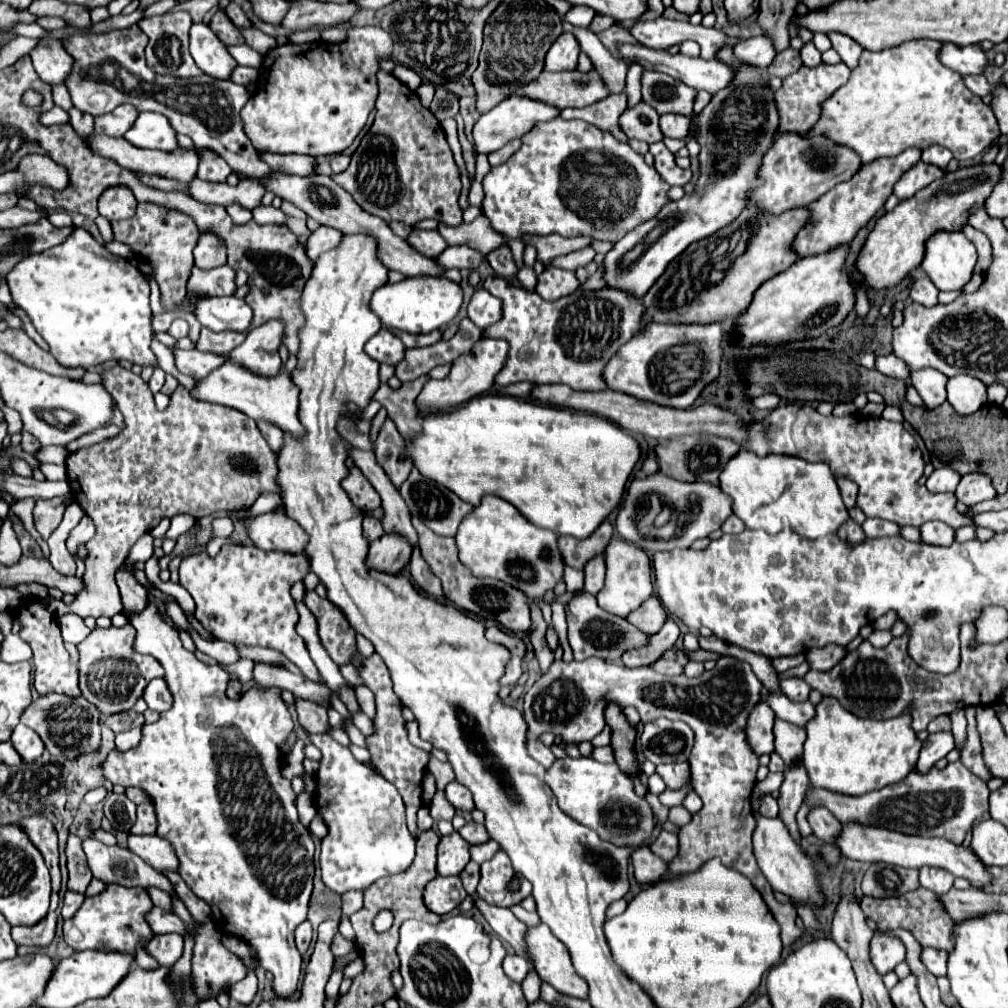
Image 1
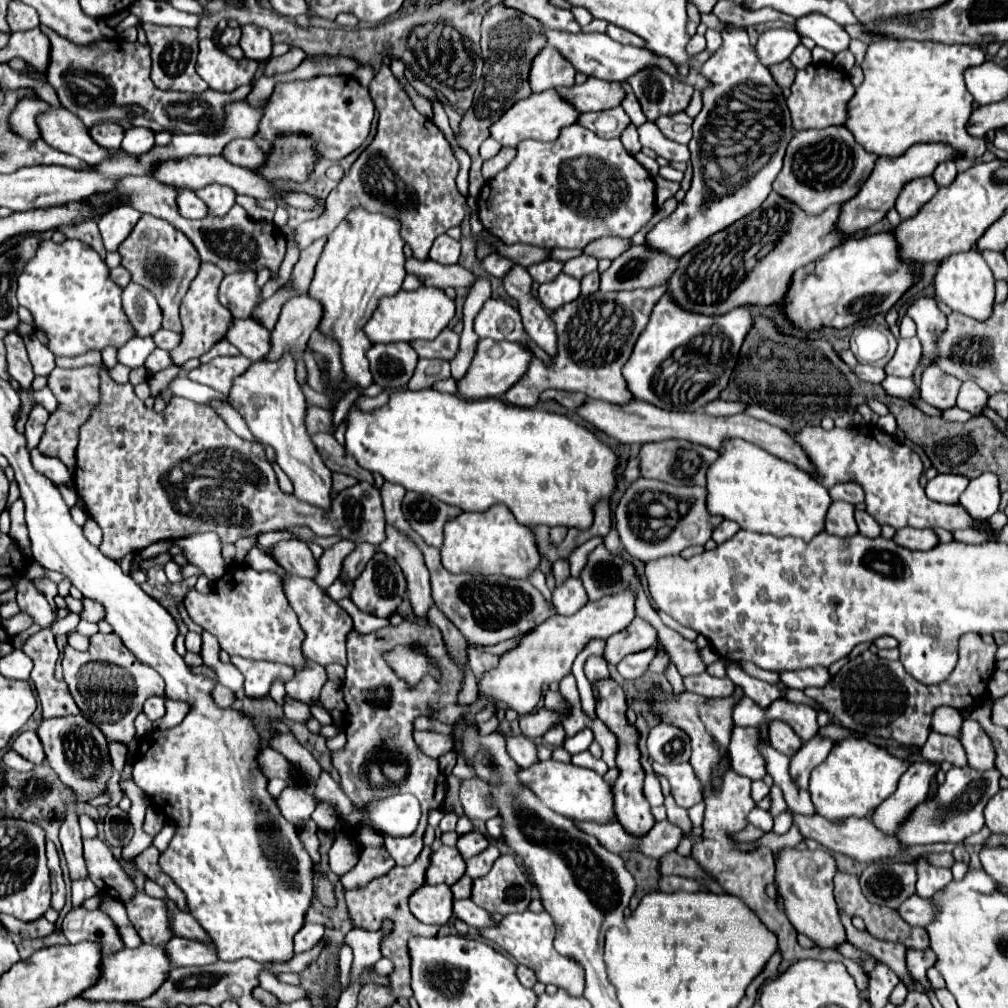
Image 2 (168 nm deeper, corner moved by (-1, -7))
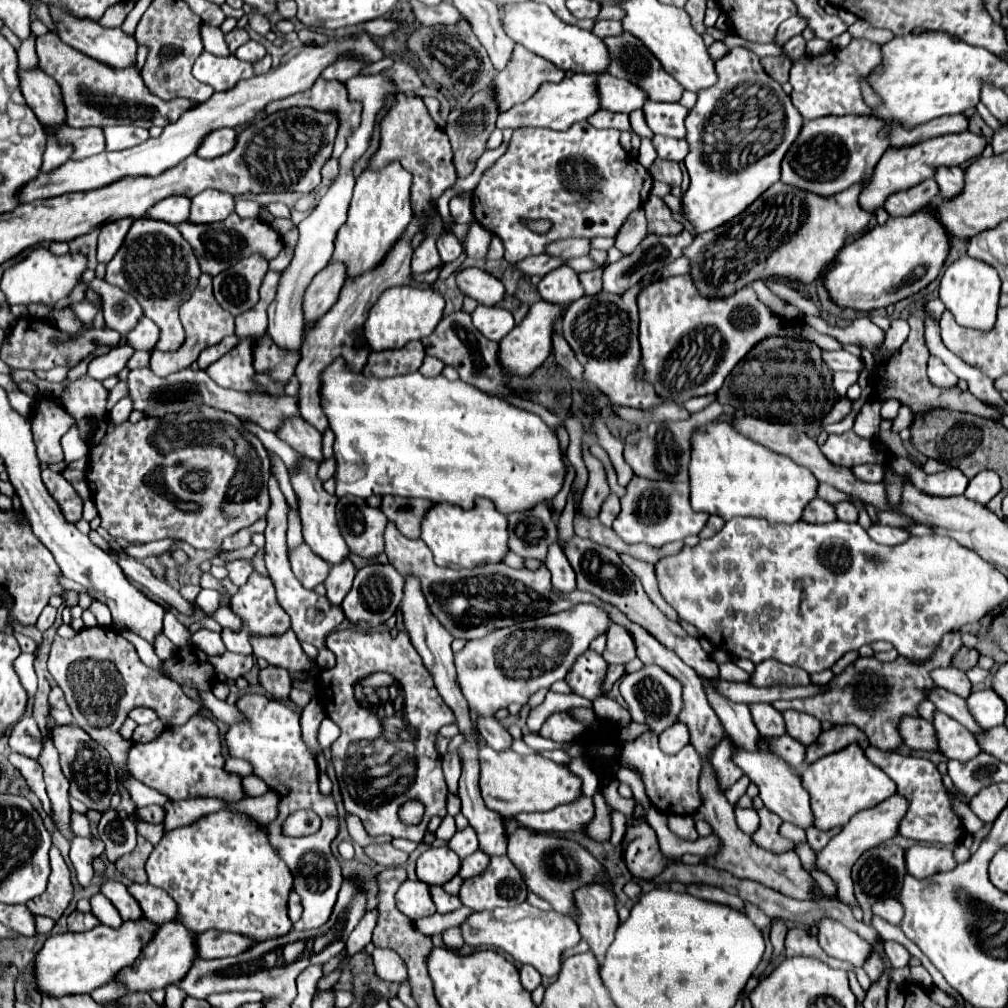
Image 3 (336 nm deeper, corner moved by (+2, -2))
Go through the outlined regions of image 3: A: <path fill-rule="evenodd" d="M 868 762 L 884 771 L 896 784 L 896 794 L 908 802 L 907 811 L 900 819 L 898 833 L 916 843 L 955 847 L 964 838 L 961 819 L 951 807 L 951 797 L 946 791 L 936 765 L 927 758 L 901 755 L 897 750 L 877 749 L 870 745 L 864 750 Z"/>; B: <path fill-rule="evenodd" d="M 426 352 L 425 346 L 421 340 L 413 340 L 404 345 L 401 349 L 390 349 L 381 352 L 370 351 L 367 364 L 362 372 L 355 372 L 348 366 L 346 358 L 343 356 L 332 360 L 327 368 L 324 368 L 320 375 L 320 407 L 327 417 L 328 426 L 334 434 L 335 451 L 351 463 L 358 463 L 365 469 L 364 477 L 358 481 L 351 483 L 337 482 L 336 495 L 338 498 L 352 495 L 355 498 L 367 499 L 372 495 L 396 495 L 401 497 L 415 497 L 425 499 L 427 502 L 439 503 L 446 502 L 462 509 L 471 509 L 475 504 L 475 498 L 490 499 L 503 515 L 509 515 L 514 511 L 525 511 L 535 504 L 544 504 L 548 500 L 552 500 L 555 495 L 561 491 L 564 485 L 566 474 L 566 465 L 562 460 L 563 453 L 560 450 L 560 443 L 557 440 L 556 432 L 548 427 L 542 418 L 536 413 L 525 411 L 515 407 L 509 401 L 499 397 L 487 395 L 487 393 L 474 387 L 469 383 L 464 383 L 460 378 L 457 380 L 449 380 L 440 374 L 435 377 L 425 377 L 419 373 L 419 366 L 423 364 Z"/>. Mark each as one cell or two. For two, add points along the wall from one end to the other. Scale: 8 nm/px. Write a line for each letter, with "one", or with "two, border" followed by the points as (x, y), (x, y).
A: one
B: two, border (417, 371), (400, 374), (395, 377), (380, 377), (361, 372)

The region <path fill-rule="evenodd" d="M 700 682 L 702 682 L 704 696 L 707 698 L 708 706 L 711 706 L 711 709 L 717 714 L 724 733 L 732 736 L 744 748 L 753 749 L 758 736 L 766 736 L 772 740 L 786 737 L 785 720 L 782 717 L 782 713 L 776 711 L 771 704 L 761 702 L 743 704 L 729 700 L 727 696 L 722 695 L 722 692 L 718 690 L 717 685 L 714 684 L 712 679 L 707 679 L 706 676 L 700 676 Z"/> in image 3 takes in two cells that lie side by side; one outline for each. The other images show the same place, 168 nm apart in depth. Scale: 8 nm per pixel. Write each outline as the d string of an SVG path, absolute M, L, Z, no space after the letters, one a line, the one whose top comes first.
M700 676L700 682L707 698L708 706L717 714L724 733L732 736L744 748L753 749L756 738L760 736L755 728L748 704L729 700L718 690L712 679Z
M750 703L748 707L760 736L766 736L772 740L786 737L785 720L782 713L776 711L771 704Z

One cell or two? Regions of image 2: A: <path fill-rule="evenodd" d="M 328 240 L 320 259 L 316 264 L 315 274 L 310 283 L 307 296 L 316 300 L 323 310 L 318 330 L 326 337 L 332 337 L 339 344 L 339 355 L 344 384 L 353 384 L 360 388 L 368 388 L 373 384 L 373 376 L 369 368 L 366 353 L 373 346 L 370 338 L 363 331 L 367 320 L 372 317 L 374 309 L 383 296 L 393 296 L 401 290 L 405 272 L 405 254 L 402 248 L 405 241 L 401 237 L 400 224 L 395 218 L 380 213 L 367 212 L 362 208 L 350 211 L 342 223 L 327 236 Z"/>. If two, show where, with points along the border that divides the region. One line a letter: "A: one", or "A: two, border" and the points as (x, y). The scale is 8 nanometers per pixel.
A: one

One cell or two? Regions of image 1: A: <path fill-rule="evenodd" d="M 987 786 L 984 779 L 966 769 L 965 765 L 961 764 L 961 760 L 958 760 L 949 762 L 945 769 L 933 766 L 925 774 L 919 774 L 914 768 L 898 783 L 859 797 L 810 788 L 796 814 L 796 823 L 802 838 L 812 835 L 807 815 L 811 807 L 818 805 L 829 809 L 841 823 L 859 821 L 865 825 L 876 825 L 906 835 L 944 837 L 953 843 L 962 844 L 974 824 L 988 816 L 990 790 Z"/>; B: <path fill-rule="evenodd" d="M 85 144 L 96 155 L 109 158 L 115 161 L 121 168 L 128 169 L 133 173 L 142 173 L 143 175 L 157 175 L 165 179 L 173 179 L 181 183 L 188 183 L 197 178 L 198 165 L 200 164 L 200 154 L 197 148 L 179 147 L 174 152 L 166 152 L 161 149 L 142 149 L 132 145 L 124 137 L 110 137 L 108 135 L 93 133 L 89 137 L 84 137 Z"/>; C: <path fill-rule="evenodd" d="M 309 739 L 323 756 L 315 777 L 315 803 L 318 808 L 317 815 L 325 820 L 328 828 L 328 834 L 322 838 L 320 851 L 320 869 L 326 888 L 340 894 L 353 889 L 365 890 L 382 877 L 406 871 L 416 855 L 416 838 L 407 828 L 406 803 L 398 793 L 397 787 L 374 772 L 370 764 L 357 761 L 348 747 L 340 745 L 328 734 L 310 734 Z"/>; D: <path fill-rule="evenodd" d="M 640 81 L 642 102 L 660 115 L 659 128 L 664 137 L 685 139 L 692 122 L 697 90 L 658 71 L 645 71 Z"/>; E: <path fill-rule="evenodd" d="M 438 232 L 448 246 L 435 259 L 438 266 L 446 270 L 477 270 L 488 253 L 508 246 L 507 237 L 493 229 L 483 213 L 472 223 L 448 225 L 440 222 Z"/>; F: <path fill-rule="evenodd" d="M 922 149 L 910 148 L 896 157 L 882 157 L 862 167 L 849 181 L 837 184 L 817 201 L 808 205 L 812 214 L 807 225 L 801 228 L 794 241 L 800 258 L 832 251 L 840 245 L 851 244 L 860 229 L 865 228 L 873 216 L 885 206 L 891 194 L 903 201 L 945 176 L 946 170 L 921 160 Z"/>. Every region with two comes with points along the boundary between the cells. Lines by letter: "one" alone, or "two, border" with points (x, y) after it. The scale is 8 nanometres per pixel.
A: one
B: one
C: one
D: two, border (660, 115), (663, 113), (675, 113), (690, 116)
E: two, border (448, 246), (465, 244), (469, 247), (477, 248), (485, 256)
F: two, border (919, 159), (894, 183), (893, 193)

